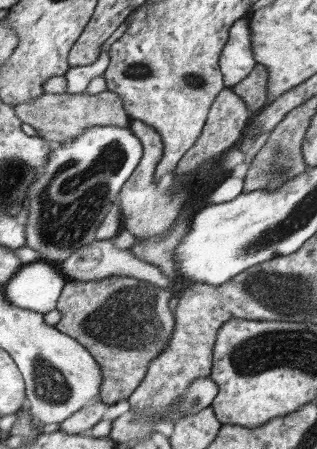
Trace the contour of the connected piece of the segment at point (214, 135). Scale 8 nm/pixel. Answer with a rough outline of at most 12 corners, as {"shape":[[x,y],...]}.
{"shape":[[224,88],[174,174],[186,176],[242,138],[253,117]]}

